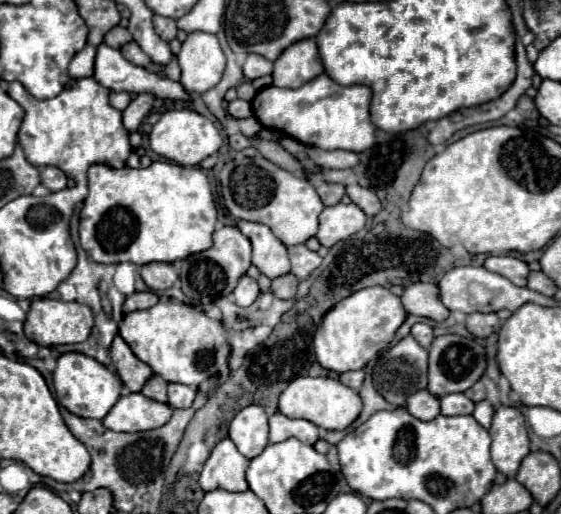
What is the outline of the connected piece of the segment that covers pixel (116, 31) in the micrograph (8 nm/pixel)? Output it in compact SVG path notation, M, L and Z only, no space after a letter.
M113 27L107 35L105 35L105 45L113 47L113 49L121 49L125 43L129 43L133 37L129 35L129 31L125 27Z

